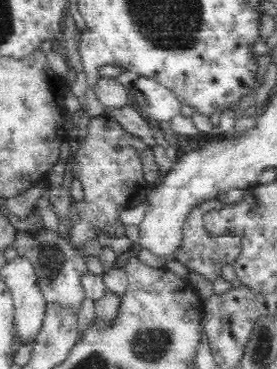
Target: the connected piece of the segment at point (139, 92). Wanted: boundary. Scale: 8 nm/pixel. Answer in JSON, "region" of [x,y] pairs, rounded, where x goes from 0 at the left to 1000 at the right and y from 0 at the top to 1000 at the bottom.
{"region":[[[502,203],[462,244],[516,309],[549,314],[592,339],[635,304],[650,301],[653,276],[592,228],[567,217]]]}

